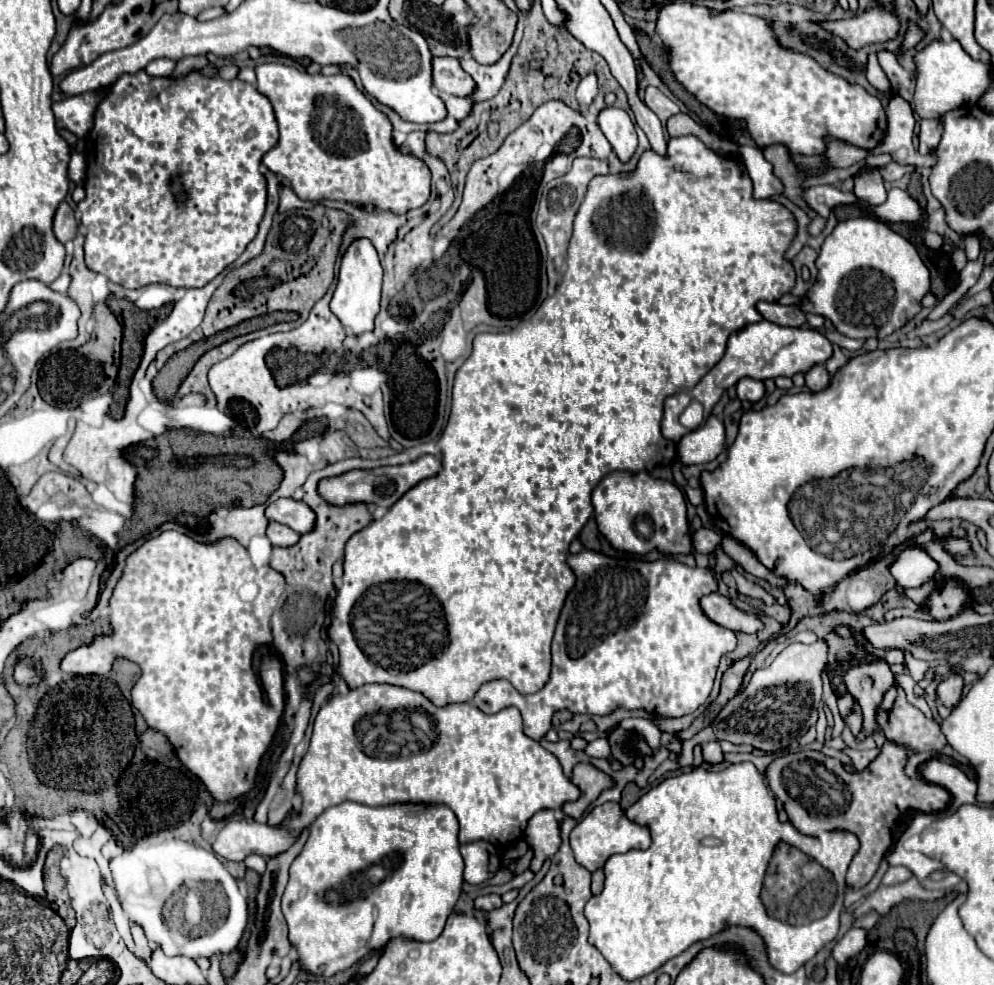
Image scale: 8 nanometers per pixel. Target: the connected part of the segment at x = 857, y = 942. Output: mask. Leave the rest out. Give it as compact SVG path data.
M849 928L843 938L839 938L833 946L833 958L839 964L845 964L849 958L857 956L867 944L867 930L865 928Z

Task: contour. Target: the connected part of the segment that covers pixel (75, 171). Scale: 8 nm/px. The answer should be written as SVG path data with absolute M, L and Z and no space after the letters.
M71 154L71 162L69 162L69 178L77 184L83 186L85 182L85 158L81 154Z

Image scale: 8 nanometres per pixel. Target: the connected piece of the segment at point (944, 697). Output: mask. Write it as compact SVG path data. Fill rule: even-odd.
M951 674L949 678L945 678L937 686L937 696L941 698L941 702L945 706L953 706L953 704L959 702L961 690L963 690L963 678L961 678L961 674Z

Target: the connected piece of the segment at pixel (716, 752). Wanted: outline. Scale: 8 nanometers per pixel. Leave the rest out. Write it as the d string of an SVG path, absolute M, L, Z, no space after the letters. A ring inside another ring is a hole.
M707 742L703 746L703 760L707 760L707 762L721 762L723 760L723 752L719 748L719 742Z

